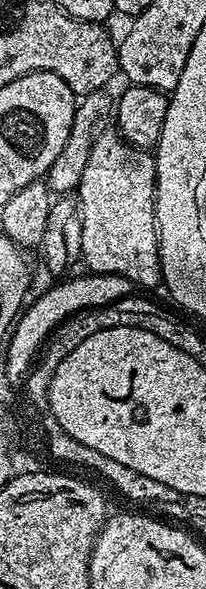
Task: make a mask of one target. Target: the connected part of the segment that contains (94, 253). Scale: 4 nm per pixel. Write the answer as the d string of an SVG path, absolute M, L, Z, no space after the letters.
M109 128L108 131L100 132L97 134L96 138L93 140L93 146L90 148L90 156L87 157L86 168L83 169L81 182L74 191L75 197L78 199L80 204L80 219L82 220L82 248L80 249L80 256L83 262L83 265L88 265L87 268L93 274L113 274L114 276L125 277L126 280L132 282L133 287L140 288L140 286L160 286L162 279L160 277L160 237L156 231L156 160L155 157L147 150L139 150L138 147L132 146L124 138L120 137L119 133L115 129Z

